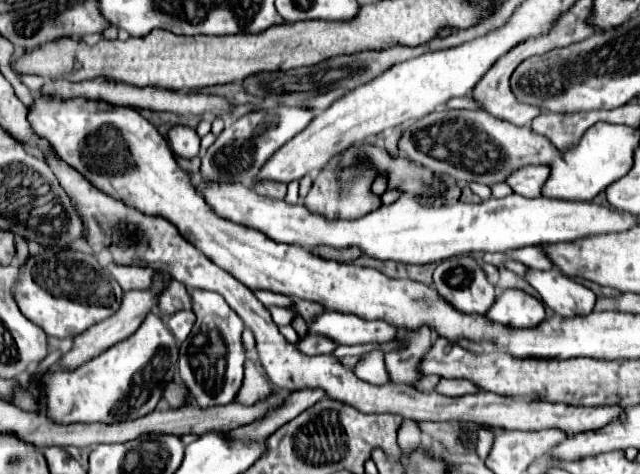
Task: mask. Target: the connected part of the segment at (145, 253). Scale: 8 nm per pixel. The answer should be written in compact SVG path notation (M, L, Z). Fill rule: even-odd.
M59 157L49 159L49 167L73 199L85 227L87 227L87 243L93 247L95 253L107 249L113 255L113 261L119 265L137 265L137 267L151 267L161 269L165 273L171 273L173 279L181 281L185 287L195 289L207 289L219 293L227 305L243 319L245 327L251 329L255 341L257 341L257 353L259 361L265 367L269 379L277 389L283 389L287 393L299 391L299 389L315 389L321 387L327 391L331 399L345 401L349 405L355 405L363 413L395 413L403 419L413 421L469 421L479 425L491 425L491 427L505 427L505 429L547 429L557 427L567 431L569 435L577 435L581 431L591 431L605 427L611 423L619 413L621 407L573 407L565 403L549 403L549 401L527 401L519 397L503 397L495 393L475 393L475 395L463 395L463 397L443 397L441 393L423 393L417 391L411 385L371 385L361 381L351 369L343 369L339 365L339 359L333 355L319 355L319 357L307 357L305 353L299 353L297 345L289 343L281 333L279 327L273 323L267 307L255 297L255 293L237 281L231 273L217 267L209 257L199 253L189 241L181 237L177 227L157 215L145 215L139 213L133 207L127 207L125 203L109 197L107 193L95 189L87 179L83 179L81 173L77 173L73 167L69 167Z

